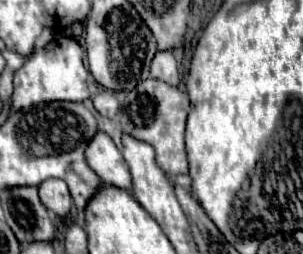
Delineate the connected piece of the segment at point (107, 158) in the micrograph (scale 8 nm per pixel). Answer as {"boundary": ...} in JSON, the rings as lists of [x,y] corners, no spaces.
{"boundary":[[[98,132],[96,138],[88,144],[88,164],[106,186],[132,190],[132,174],[128,164],[112,138],[104,132]]]}

